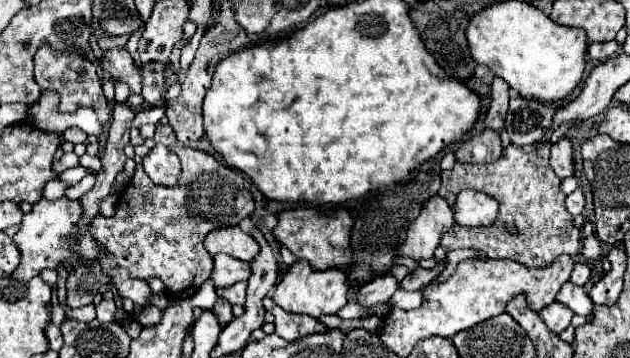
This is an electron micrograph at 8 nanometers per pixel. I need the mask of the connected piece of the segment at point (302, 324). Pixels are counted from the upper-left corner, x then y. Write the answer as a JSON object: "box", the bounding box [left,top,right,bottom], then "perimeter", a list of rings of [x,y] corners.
{"box":[264,298,326,340],"perimeter":[[[264,298],[264,308],[274,314],[274,328],[284,340],[298,340],[308,334],[316,332],[326,332],[326,326],[320,324],[318,320],[306,316],[306,314],[292,314],[276,306],[270,298]]]}

